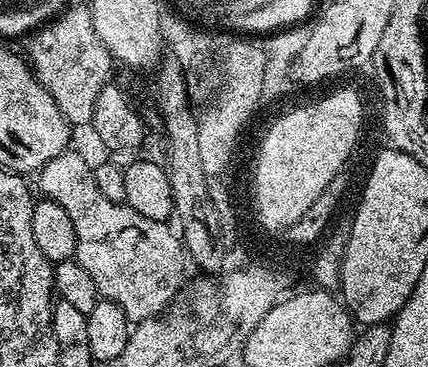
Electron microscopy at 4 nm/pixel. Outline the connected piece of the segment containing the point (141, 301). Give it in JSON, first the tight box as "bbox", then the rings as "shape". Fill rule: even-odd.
{"bbox":[38,150,185,323],"shape":[[[64,150],[38,171],[38,193],[61,204],[71,218],[77,232],[74,259],[97,284],[100,299],[120,306],[132,323],[160,317],[184,285],[185,251],[180,235],[167,222],[145,220],[141,212],[108,200],[97,188],[92,163],[73,150]]]}

